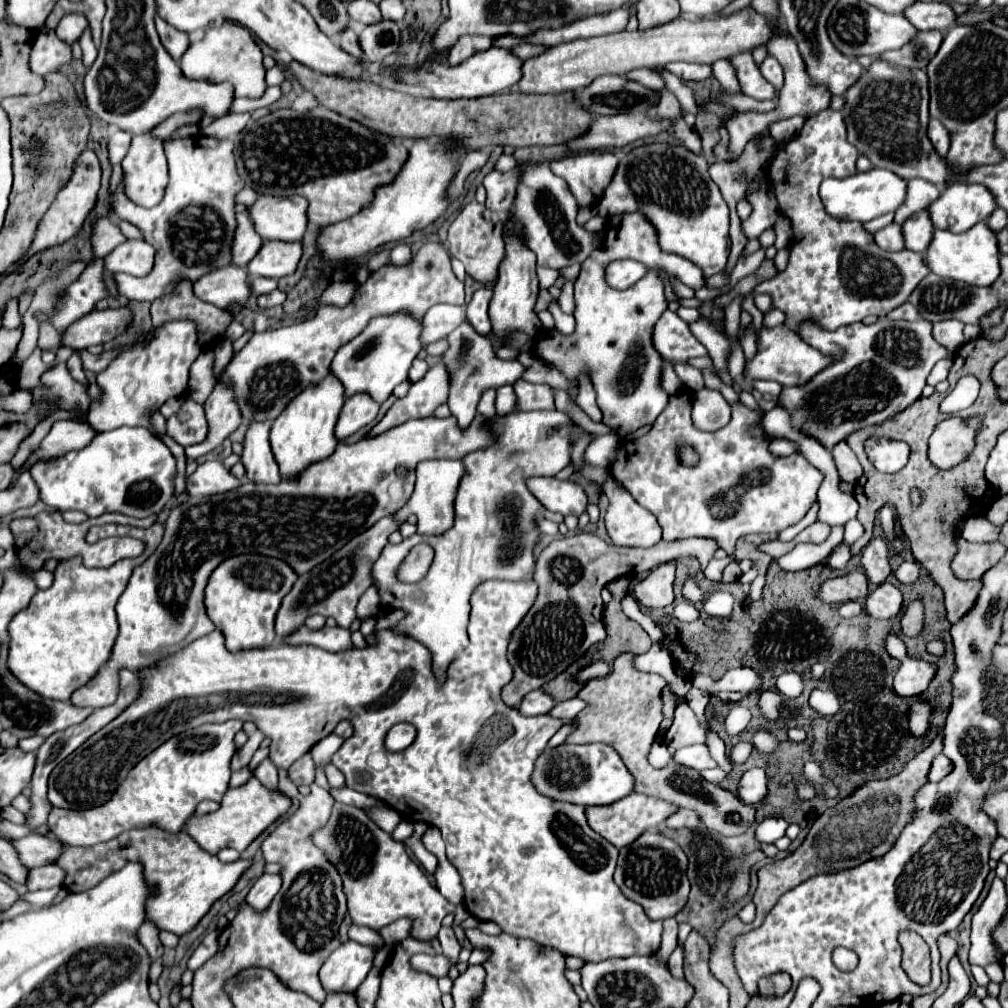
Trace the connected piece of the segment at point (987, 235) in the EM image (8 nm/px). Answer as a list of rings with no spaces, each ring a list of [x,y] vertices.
[[[982,221],[964,233],[950,233],[950,231],[936,229],[934,237],[924,253],[924,263],[934,275],[972,283],[978,287],[988,287],[996,281],[996,277],[1000,275],[998,259],[1000,259],[1000,253],[998,253],[996,235]]]

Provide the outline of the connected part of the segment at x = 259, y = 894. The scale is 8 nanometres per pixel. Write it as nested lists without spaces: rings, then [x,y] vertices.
[[[278,873],[276,875],[262,875],[254,883],[254,887],[250,889],[250,893],[246,897],[246,903],[250,907],[254,907],[256,911],[264,911],[272,903],[278,889],[280,889],[280,875]]]

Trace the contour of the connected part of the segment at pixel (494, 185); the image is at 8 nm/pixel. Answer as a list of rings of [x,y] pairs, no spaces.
[[[528,161],[520,167],[514,167],[506,173],[502,171],[492,171],[484,177],[484,187],[486,187],[486,207],[500,213],[502,217],[506,217],[512,209],[512,203],[516,199],[516,191],[518,185],[522,181],[522,175],[528,167],[532,167],[534,163],[542,163],[542,161]]]

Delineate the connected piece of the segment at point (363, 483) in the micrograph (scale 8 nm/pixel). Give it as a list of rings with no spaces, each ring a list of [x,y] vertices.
[[[452,415],[446,417],[446,419],[426,417],[426,419],[418,419],[418,421],[406,421],[406,423],[402,423],[400,427],[394,427],[392,431],[386,431],[384,435],[370,437],[370,439],[360,439],[360,441],[356,441],[356,443],[352,443],[352,445],[340,443],[340,445],[334,449],[334,453],[332,453],[330,457],[326,457],[326,459],[318,461],[318,463],[312,463],[312,467],[308,465],[296,479],[282,479],[278,485],[262,485],[262,483],[246,481],[246,483],[242,483],[240,487],[236,487],[236,489],[232,489],[232,491],[228,491],[228,493],[210,495],[210,497],[202,497],[202,499],[194,499],[194,501],[192,501],[192,499],[186,499],[184,503],[176,505],[176,507],[170,511],[170,515],[168,515],[168,519],[166,519],[166,523],[164,523],[164,537],[162,537],[162,541],[158,543],[158,547],[154,549],[154,553],[152,553],[142,565],[138,565],[138,567],[132,571],[132,577],[130,577],[130,581],[128,581],[124,593],[120,595],[120,599],[118,599],[118,603],[116,603],[116,613],[118,613],[118,623],[120,623],[120,635],[118,635],[118,639],[116,639],[116,645],[114,645],[114,651],[112,651],[112,659],[108,661],[108,665],[104,665],[104,667],[98,671],[98,675],[96,675],[94,679],[90,679],[84,687],[80,687],[80,689],[76,689],[76,691],[72,693],[70,703],[76,705],[76,707],[92,707],[92,709],[100,709],[100,707],[112,705],[112,703],[116,701],[116,697],[118,697],[118,669],[120,669],[120,667],[128,667],[128,669],[136,671],[136,669],[140,669],[140,657],[144,657],[144,655],[150,655],[150,657],[152,657],[152,655],[162,655],[166,649],[182,645],[182,643],[188,639],[190,631],[198,631],[198,637],[210,633],[210,631],[214,629],[214,623],[212,623],[210,617],[206,615],[204,589],[206,589],[208,577],[212,575],[212,571],[214,571],[224,559],[234,557],[234,555],[242,555],[242,553],[258,553],[258,555],[268,555],[268,557],[284,559],[288,565],[292,565],[292,567],[298,571],[298,575],[308,573],[312,567],[320,565],[320,563],[326,561],[330,555],[334,555],[340,547],[344,547],[352,537],[364,533],[366,529],[370,529],[370,527],[372,527],[376,521],[380,521],[382,517],[388,517],[388,515],[396,513],[400,507],[404,507],[406,501],[408,501],[410,495],[412,495],[414,479],[416,479],[416,465],[418,465],[420,461],[426,461],[426,459],[460,459],[460,457],[468,455],[470,451],[492,447],[492,445],[498,441],[498,435],[492,433],[492,427],[490,427],[490,425],[492,425],[490,417],[484,417],[484,415],[476,415],[474,421],[472,421],[466,429],[460,429],[460,427],[458,427],[458,421],[456,421]]]

